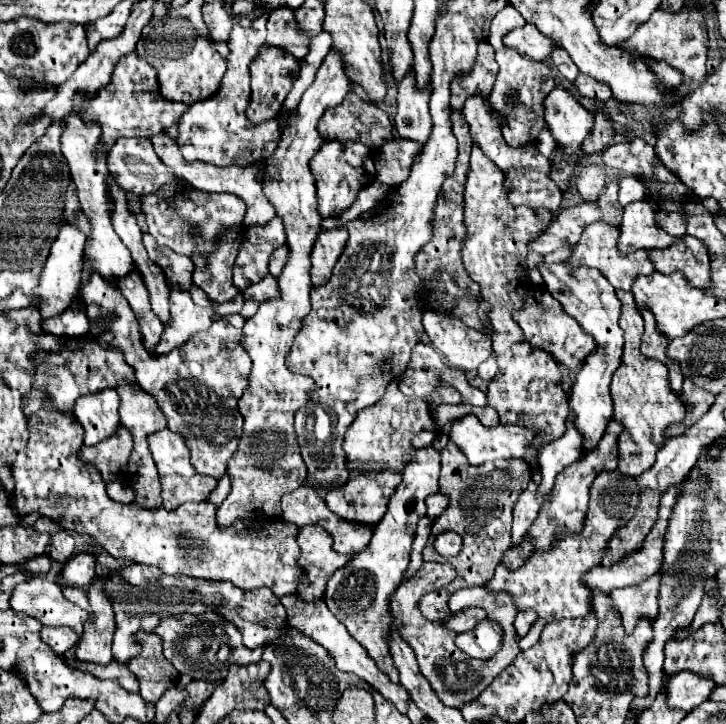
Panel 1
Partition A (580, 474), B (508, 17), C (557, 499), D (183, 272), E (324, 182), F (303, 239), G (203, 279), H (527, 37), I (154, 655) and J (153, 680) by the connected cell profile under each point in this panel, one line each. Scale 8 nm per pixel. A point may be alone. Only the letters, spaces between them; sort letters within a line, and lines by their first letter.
A C
B
D
E
F
G
H
I J

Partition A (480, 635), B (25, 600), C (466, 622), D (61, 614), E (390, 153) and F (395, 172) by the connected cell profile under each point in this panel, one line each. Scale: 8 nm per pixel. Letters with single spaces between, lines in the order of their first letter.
A
B D
C
E F

